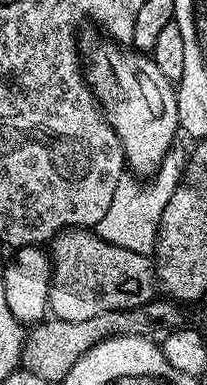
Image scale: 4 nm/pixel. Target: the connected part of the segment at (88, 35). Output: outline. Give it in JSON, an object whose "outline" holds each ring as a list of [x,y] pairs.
{"outline":[[[90,28],[82,30],[79,48],[87,86],[113,131],[117,131],[117,139],[121,139],[126,168],[132,174],[150,176],[159,170],[159,164],[176,144],[175,133],[180,132],[176,86],[161,75],[161,67],[146,52],[126,53],[121,46],[106,41],[98,28]]]}

